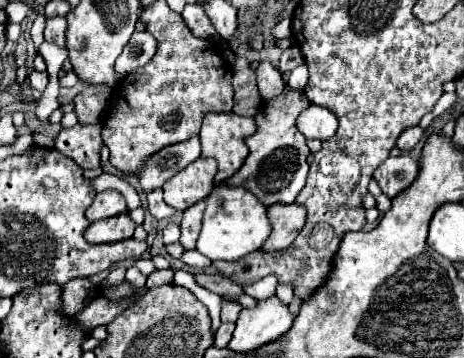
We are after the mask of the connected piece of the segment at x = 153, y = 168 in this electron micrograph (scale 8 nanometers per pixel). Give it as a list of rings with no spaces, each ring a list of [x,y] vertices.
[[[193,136],[185,142],[167,146],[159,152],[155,152],[145,168],[139,170],[139,186],[141,190],[147,194],[153,188],[161,188],[171,176],[175,176],[177,172],[181,172],[183,168],[187,168],[191,162],[195,162],[201,156],[201,144],[199,144],[199,136]]]

